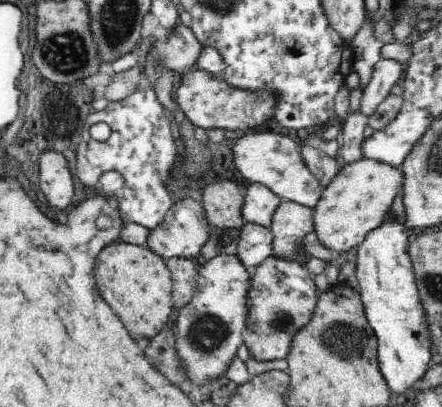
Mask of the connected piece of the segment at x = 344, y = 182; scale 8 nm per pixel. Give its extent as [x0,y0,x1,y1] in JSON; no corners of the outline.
[313,158,404,256]

